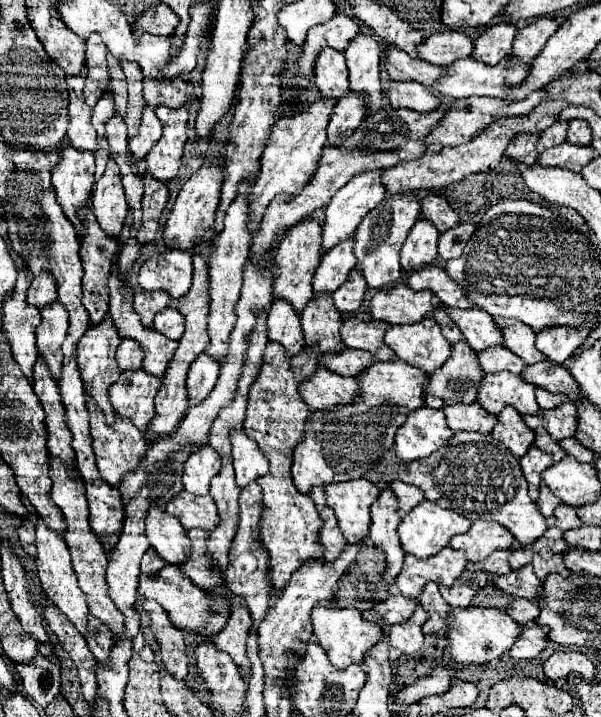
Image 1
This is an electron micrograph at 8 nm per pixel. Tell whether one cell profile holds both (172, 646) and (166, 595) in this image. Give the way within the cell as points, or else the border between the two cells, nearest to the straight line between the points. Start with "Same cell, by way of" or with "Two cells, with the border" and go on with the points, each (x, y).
Two cells, with the border (144, 599), (156, 600), (169, 615), (169, 620), (173, 623), (173, 626), (176, 626), (185, 633)

